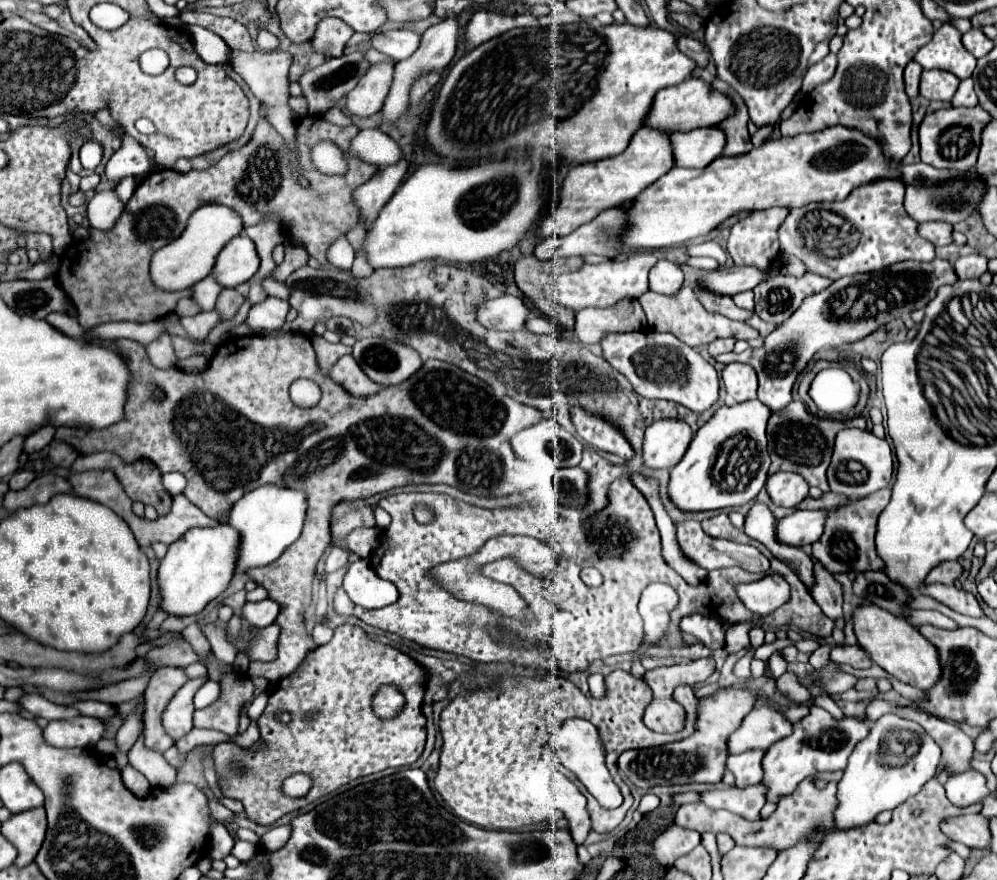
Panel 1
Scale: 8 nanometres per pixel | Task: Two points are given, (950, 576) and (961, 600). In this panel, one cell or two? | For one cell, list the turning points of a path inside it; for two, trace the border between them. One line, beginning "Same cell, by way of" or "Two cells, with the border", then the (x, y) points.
Two cells, with the border (924, 583), (927, 585), (954, 585)

